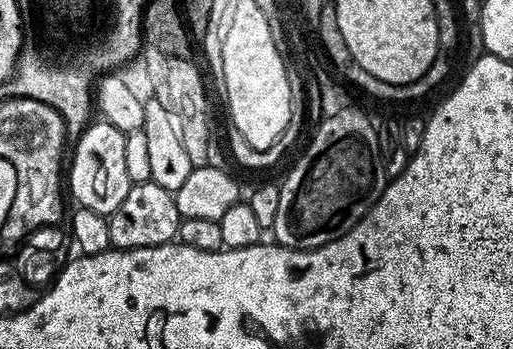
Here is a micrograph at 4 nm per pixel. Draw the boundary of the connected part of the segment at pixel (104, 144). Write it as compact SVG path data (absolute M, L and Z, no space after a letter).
M99 118L88 124L74 141L75 153L71 156L71 196L80 208L88 208L102 216L110 216L125 194L129 194L132 182L125 167L125 138L127 133L117 130L108 120Z

